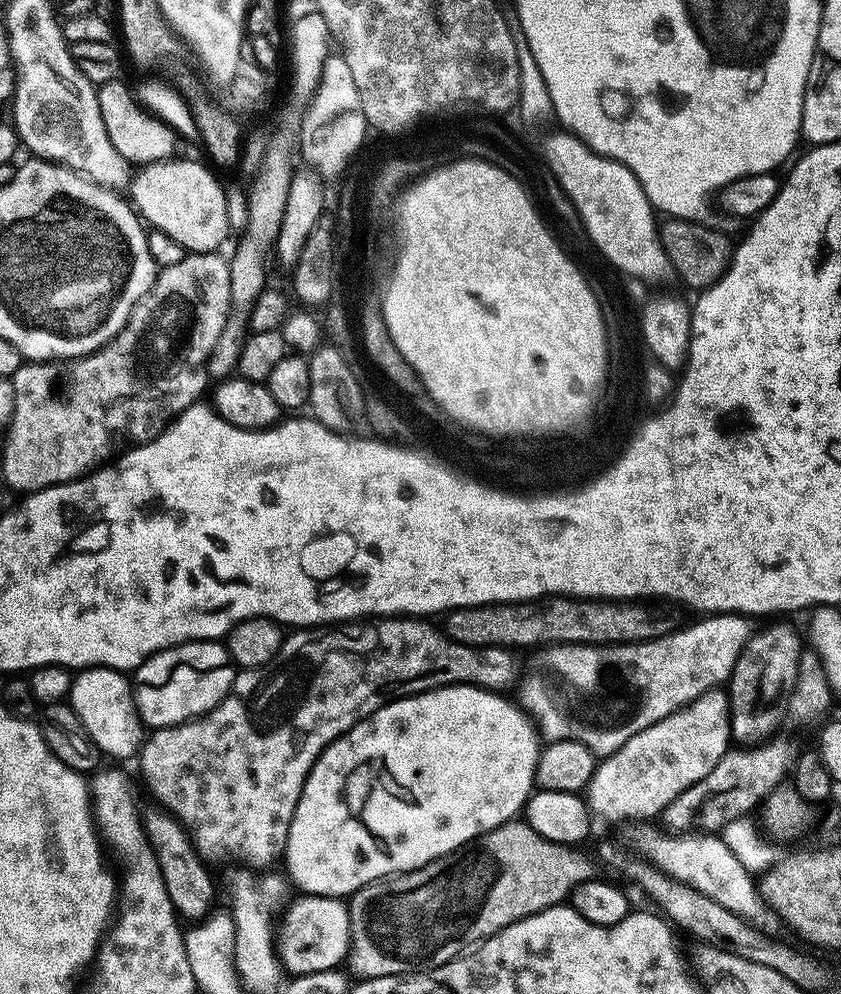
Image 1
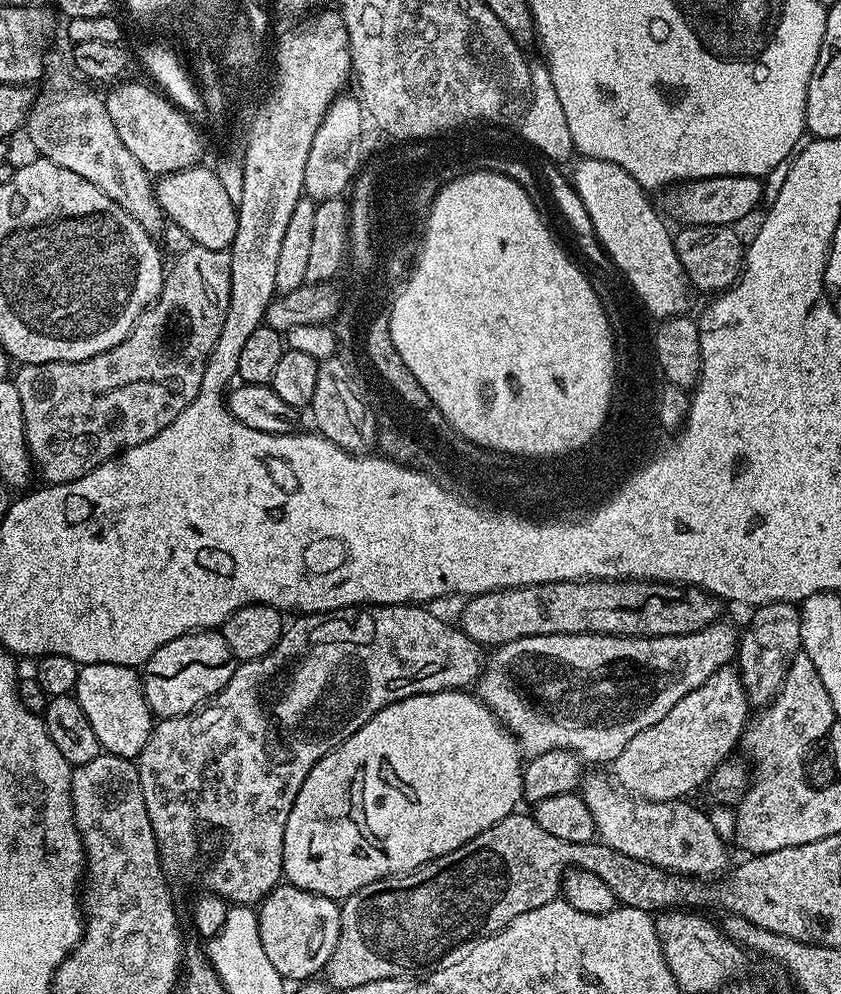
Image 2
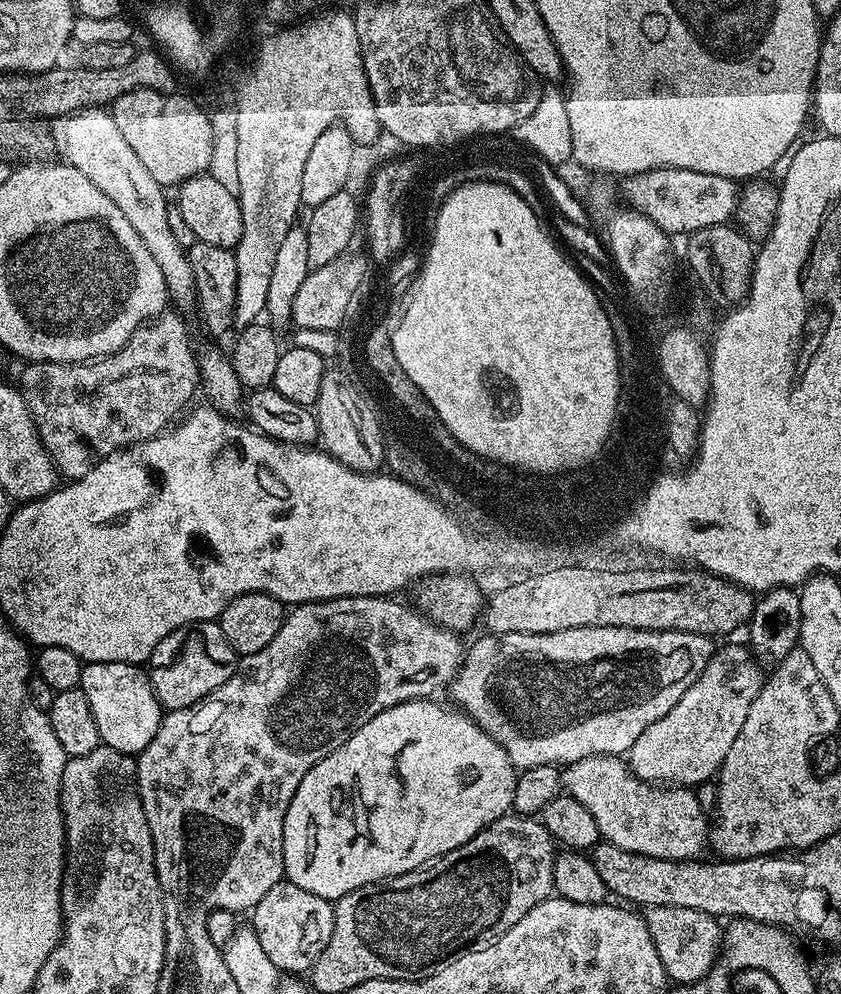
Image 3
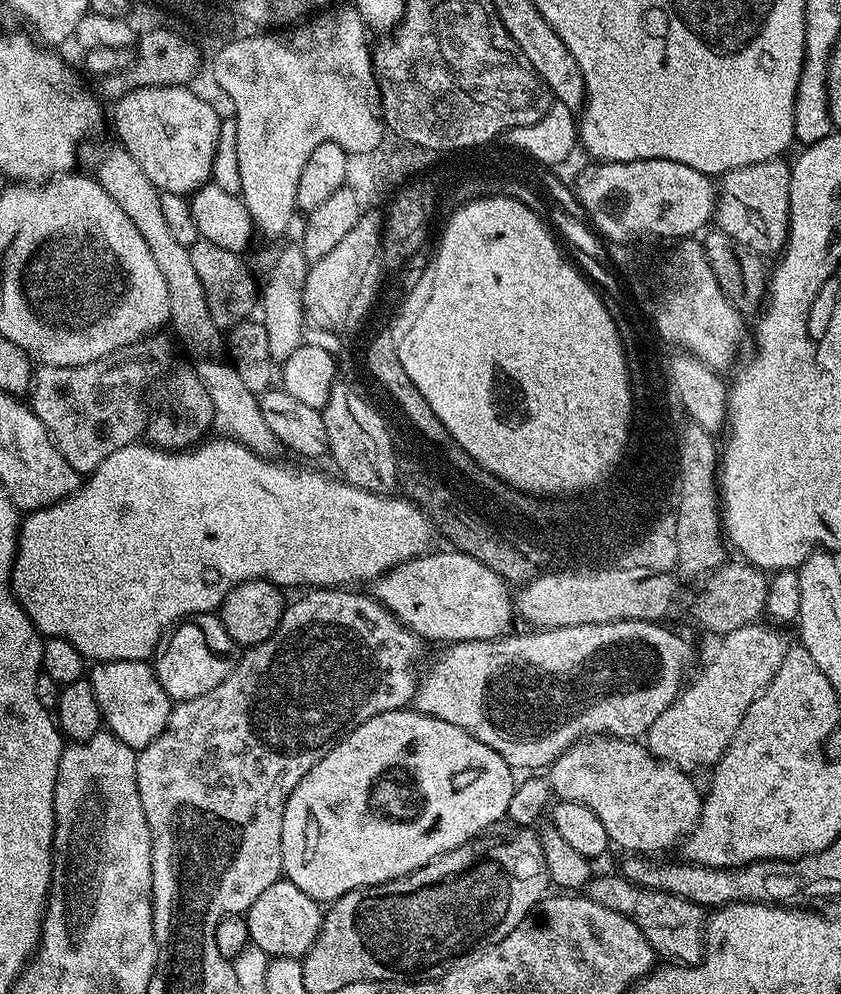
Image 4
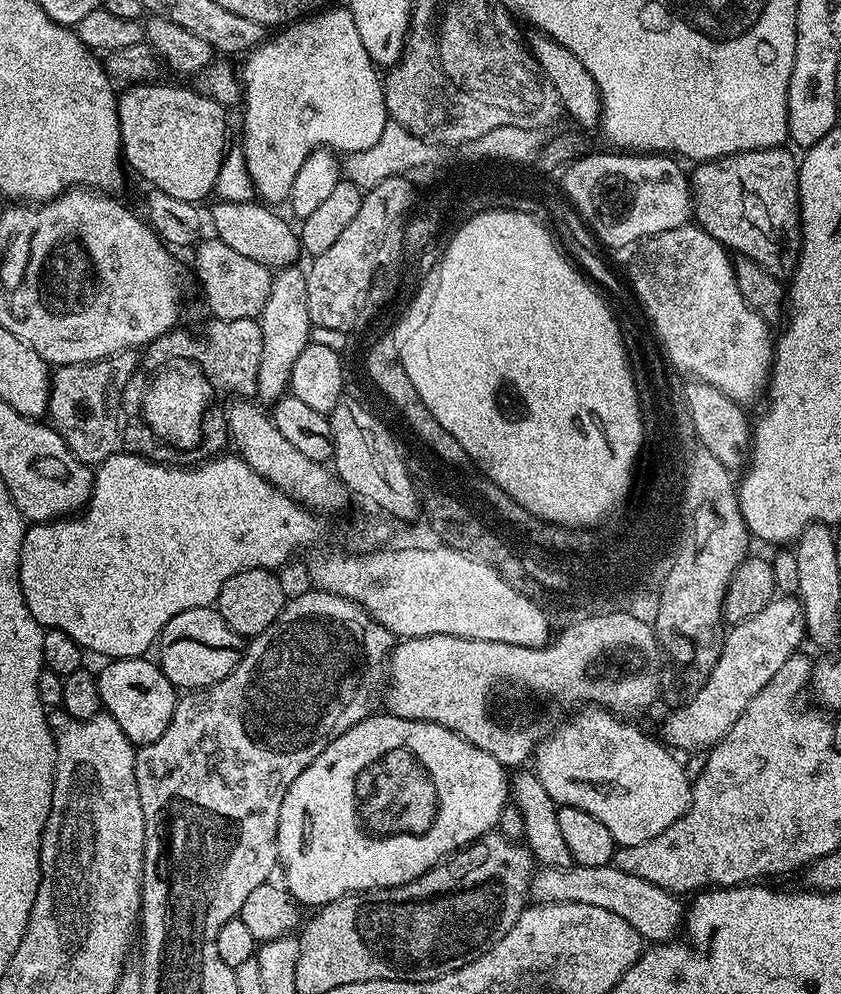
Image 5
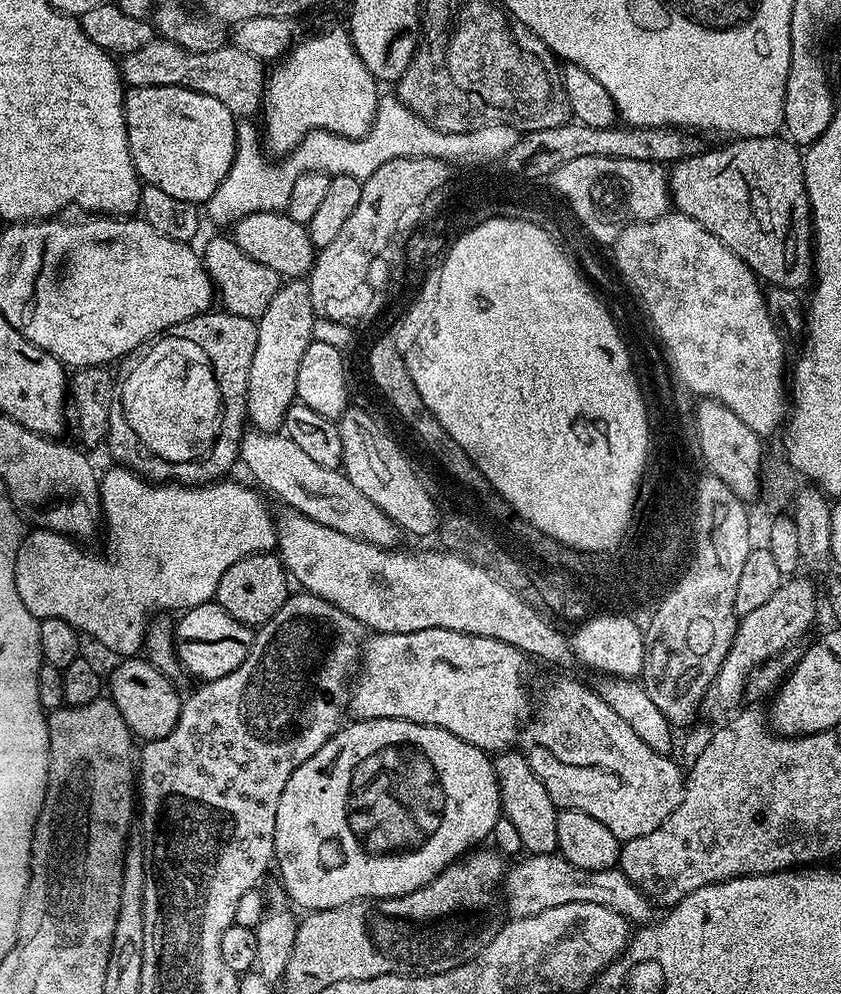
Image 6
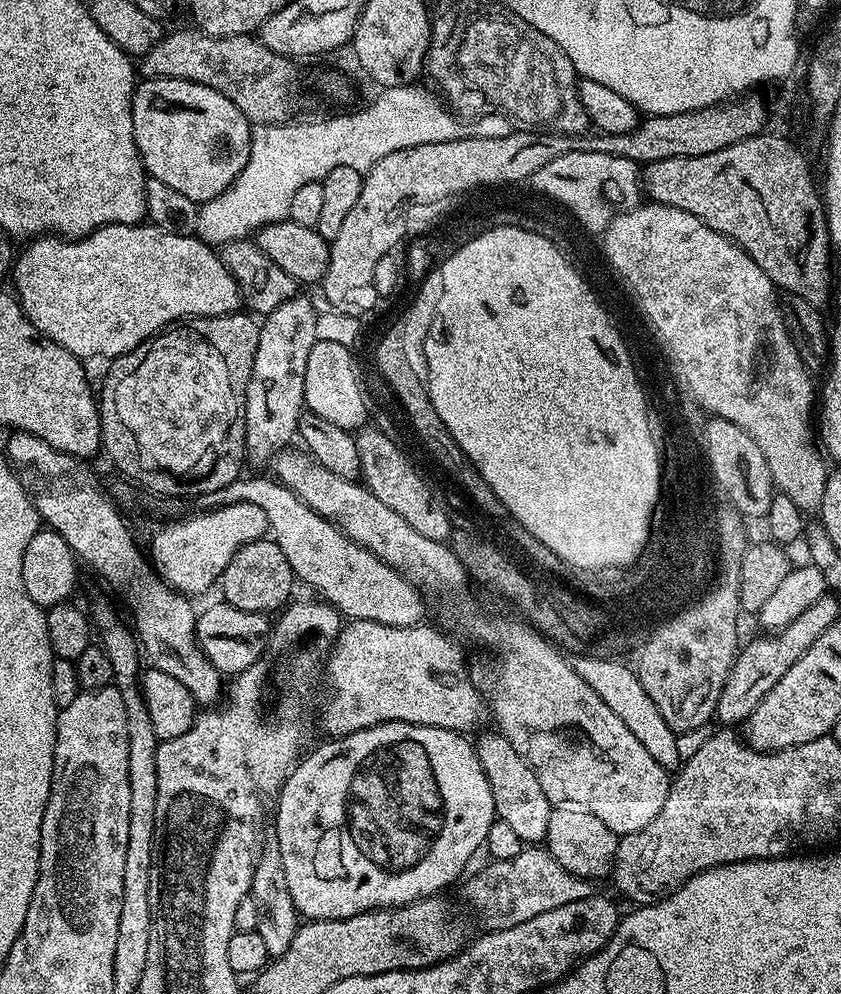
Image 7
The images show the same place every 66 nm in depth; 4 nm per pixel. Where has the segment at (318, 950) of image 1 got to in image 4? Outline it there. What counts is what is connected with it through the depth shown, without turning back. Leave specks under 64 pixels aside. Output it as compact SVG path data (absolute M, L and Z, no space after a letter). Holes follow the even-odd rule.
M281 878L264 893L258 894L246 913L248 938L255 947L261 948L269 958L295 956L302 958L314 946L324 921L321 901L310 898L294 882Z

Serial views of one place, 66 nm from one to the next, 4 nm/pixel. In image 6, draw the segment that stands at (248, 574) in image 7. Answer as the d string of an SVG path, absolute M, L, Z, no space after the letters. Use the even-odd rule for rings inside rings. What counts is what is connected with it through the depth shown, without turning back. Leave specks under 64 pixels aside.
M254 552L252 555L234 562L226 574L222 574L222 582L218 582L215 603L226 610L238 622L249 626L259 626L274 618L278 610L286 603L290 595L290 575L284 568L279 555L272 552Z

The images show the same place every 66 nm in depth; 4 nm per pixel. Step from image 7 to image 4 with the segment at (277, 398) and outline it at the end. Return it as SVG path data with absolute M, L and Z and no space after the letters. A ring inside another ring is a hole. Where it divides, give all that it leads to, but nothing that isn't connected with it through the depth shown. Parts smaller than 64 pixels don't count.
M299 243L288 244L276 256L276 261L272 264L272 269L268 272L268 281L263 281L262 291L258 296L258 308L262 315L262 322L266 326L266 334L270 341L270 354L273 361L283 362L298 350L298 346L304 343L306 325L304 322L304 311L302 310L302 290L306 290L306 274L308 273L308 259L306 254L300 249Z

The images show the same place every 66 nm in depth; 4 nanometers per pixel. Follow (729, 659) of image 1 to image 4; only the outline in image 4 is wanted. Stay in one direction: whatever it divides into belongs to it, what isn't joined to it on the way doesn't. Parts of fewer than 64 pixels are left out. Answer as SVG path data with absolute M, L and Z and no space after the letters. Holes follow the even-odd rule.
M615 620L614 622L602 622L601 624L583 624L582 626L562 626L561 628L546 628L543 630L528 630L525 636L507 634L494 640L482 641L458 641L449 643L436 656L432 669L421 675L416 682L416 695L414 697L415 711L442 718L442 722L450 722L450 726L458 726L466 730L482 746L490 746L494 754L502 754L502 758L513 770L520 768L532 768L528 770L544 770L551 766L558 757L570 746L574 746L580 740L586 740L590 736L617 736L623 740L636 740L647 733L650 726L654 726L654 718L666 710L676 701L682 689L685 687L684 675L692 664L692 644L683 640L676 632L671 632L660 622L651 620Z

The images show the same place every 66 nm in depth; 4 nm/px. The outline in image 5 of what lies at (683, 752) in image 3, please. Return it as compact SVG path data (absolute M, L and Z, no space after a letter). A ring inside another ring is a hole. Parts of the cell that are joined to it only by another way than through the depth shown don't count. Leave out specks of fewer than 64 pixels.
M780 594L770 601L754 618L746 618L746 622L733 624L727 629L724 644L720 648L720 657L715 666L710 670L707 680L695 689L693 700L688 700L677 712L672 712L664 720L664 736L662 740L669 749L677 750L681 748L684 752L700 752L711 749L738 722L742 710L774 678L774 673L780 669L800 647L800 643L805 643L806 633L804 631L804 607L800 605L799 599L792 594Z

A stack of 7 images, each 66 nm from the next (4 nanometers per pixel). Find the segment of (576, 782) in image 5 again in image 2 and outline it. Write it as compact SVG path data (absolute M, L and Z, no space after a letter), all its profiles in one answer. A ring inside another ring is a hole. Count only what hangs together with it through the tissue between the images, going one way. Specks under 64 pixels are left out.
M585 775L582 780L582 795L586 806L590 806L590 814L594 814L596 831L603 843L630 858L650 862L654 866L665 868L667 872L681 872L683 876L716 878L723 873L720 871L724 867L725 869L729 867L728 852L724 849L727 848L726 841L720 837L718 830L714 830L705 809L695 808L694 805L688 804L692 802L684 800L642 800L628 794L616 796L617 789L613 781L607 775L605 776Z

